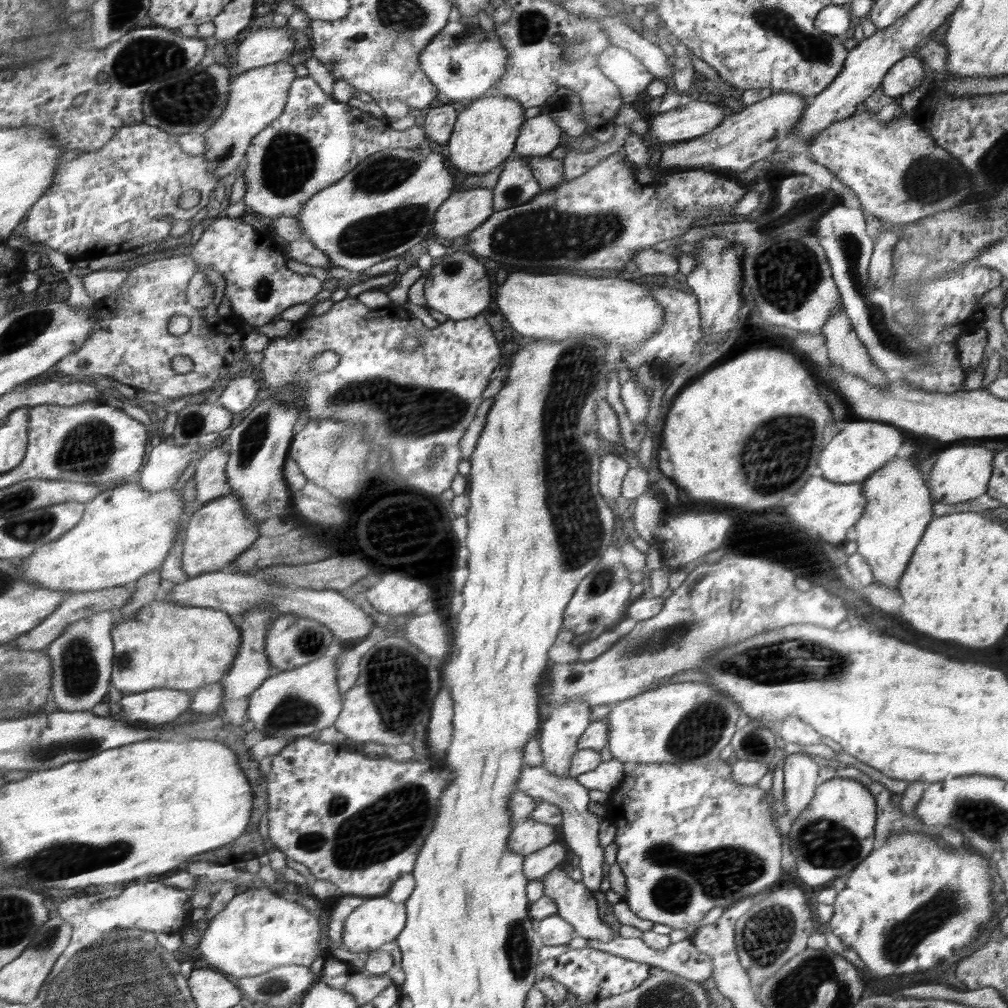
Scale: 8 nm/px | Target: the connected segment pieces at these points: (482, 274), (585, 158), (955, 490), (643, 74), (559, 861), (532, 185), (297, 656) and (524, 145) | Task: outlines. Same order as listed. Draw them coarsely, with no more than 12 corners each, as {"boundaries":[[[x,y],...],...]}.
{"boundaries":[[[460,249],[425,275],[424,296],[457,321],[492,300],[484,264]],[[615,125],[612,140],[591,150],[570,150],[563,160],[563,180],[582,176],[622,150],[633,133]],[[949,444],[934,457],[930,493],[958,504],[988,492],[996,450]],[[606,47],[601,71],[628,106],[644,98],[654,80],[629,49]],[[550,844],[525,856],[525,876],[542,880],[567,866],[571,854],[564,844]],[[512,155],[493,192],[493,212],[542,193],[530,165]],[[278,615],[266,637],[269,662],[282,671],[326,654],[330,629]],[[553,117],[526,120],[516,156],[550,155],[561,143]]]}

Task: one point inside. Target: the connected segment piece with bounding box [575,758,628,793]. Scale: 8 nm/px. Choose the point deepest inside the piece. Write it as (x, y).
(607, 776)

